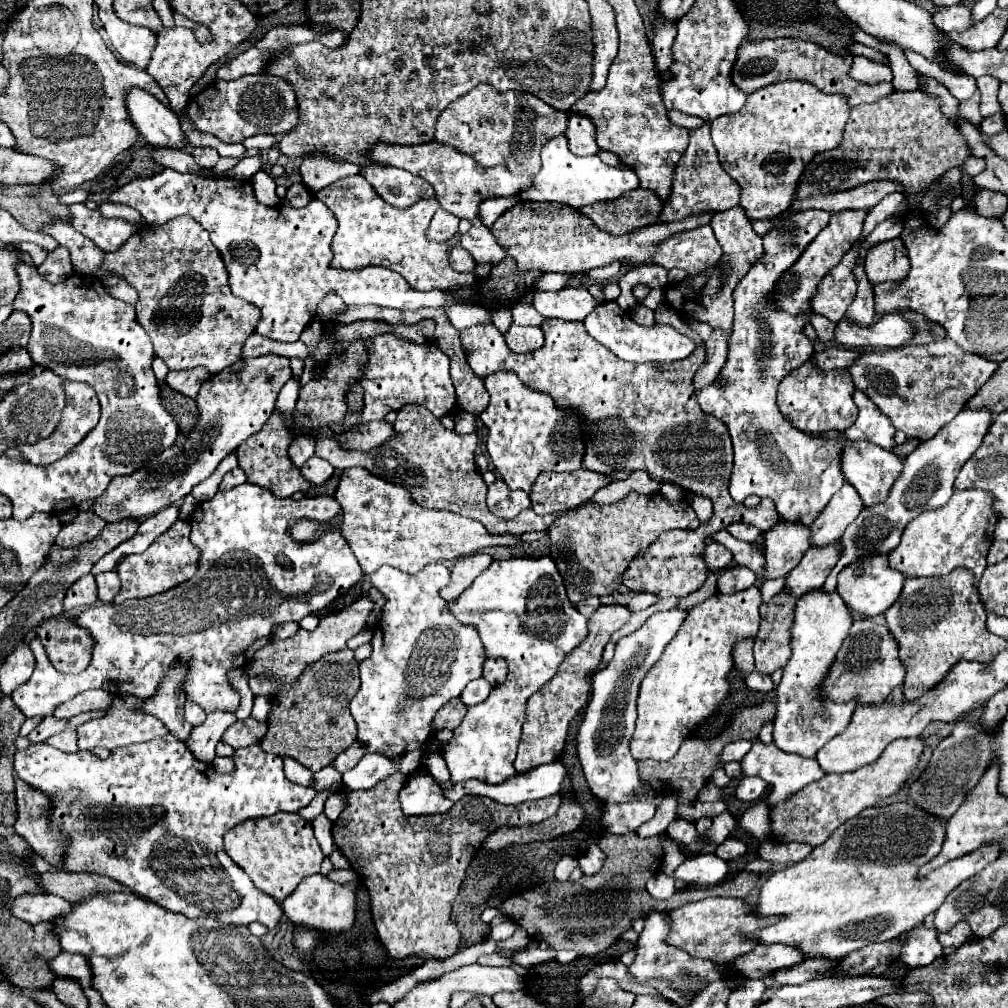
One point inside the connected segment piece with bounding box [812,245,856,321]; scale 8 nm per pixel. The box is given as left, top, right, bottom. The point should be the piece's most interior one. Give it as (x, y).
(837, 292)

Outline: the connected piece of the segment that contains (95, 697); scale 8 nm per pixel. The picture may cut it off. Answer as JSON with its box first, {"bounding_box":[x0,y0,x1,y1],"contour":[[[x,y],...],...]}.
{"bounding_box":[54,689,112,719],"contour":[[[92,689],[88,693],[80,693],[72,697],[70,701],[58,705],[54,709],[56,719],[70,719],[74,715],[86,713],[86,711],[108,711],[112,705],[112,695],[102,689]]]}

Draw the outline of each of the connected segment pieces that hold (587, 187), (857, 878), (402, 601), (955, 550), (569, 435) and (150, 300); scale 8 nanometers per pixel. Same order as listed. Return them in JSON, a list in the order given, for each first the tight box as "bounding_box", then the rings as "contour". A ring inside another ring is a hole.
[{"bounding_box":[520,135,640,209],"contour":[[[560,135],[542,149],[542,169],[532,177],[530,185],[520,193],[522,201],[550,201],[570,205],[574,209],[582,209],[584,205],[600,203],[600,201],[616,201],[628,191],[640,187],[640,179],[630,169],[620,171],[618,167],[608,167],[597,155],[576,157],[570,153],[566,145],[566,137]]]},{"bounding_box":[746,803,998,959],"contour":[[[892,803],[884,807],[864,809],[860,815],[840,825],[826,839],[826,843],[814,847],[804,861],[788,865],[766,879],[760,889],[758,903],[752,907],[752,911],[758,917],[778,917],[778,921],[746,937],[760,945],[790,945],[798,949],[804,959],[840,959],[844,957],[844,953],[862,949],[868,943],[880,943],[900,937],[900,933],[904,933],[908,925],[916,925],[916,921],[924,921],[928,915],[936,913],[936,905],[942,905],[944,897],[952,889],[956,889],[956,885],[980,873],[980,869],[984,869],[998,857],[998,845],[984,845],[970,855],[948,861],[940,869],[932,871],[928,877],[916,879],[918,869],[940,853],[944,833],[944,821],[938,821],[934,815],[928,815],[926,811],[910,803]]]},{"bounding_box":[332,563,486,773],"contour":[[[434,563],[426,565],[420,573],[408,575],[392,567],[384,567],[376,571],[372,577],[372,585],[384,595],[386,603],[380,613],[378,625],[374,627],[372,637],[372,655],[360,663],[360,689],[356,697],[350,701],[350,713],[358,723],[356,741],[344,749],[334,761],[332,767],[344,773],[352,769],[366,753],[378,753],[384,757],[404,755],[412,749],[426,749],[430,739],[434,737],[434,715],[442,709],[450,699],[460,697],[464,687],[482,677],[482,663],[486,661],[476,629],[460,625],[444,607],[446,601],[438,595],[438,591],[448,585],[450,571],[448,567]]]},{"bounding_box":[888,489,998,579],"contour":[[[980,489],[956,491],[942,509],[916,517],[904,529],[898,547],[888,555],[888,563],[904,577],[936,577],[964,567],[980,579],[986,569],[986,553],[992,545],[996,523],[998,519],[992,513],[992,497],[988,493],[980,493]]]},{"bounding_box":[480,371,582,491],"contour":[[[498,371],[488,375],[484,379],[484,387],[490,393],[490,405],[480,413],[480,421],[488,429],[488,455],[494,469],[510,489],[530,491],[542,471],[574,471],[582,467],[582,457],[576,457],[576,441],[572,441],[576,435],[576,419],[580,419],[580,413],[560,409],[548,393],[528,389],[514,371]]]},{"bounding_box":[96,215,260,375],"contour":[[[188,215],[174,217],[164,225],[144,225],[138,229],[120,249],[104,255],[96,277],[106,275],[118,275],[138,291],[136,311],[140,325],[152,339],[156,357],[160,357],[172,371],[204,365],[212,375],[220,373],[240,359],[240,349],[244,341],[254,333],[256,321],[260,319],[254,305],[232,295],[228,289],[228,273],[218,249],[212,245],[208,231]]]}]

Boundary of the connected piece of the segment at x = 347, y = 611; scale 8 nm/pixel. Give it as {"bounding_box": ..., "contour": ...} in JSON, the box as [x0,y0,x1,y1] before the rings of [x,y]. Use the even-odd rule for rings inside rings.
{"bounding_box":[248,595,374,695],"contour":[[[362,595],[360,599],[356,599],[352,605],[344,607],[338,613],[330,613],[324,615],[320,619],[320,625],[314,631],[306,631],[306,629],[298,629],[296,635],[280,641],[280,639],[270,639],[268,645],[264,645],[250,661],[248,665],[248,681],[250,681],[250,689],[254,695],[272,695],[280,685],[292,685],[296,681],[296,677],[304,671],[304,667],[308,667],[312,661],[318,661],[322,655],[332,653],[332,651],[340,651],[346,649],[346,641],[350,637],[354,637],[356,633],[360,633],[366,627],[366,619],[368,615],[374,611],[374,601],[368,595]],[[260,673],[272,673],[272,679],[264,679],[258,677]]]}

